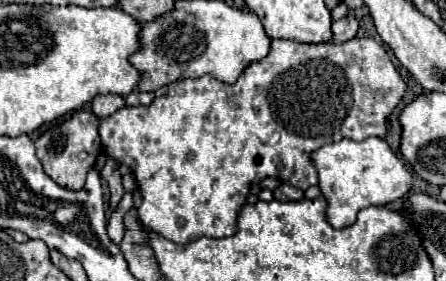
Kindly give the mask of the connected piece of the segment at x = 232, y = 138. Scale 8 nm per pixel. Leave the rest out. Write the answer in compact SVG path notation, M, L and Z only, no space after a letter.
M272 39L272 49L266 59L252 63L234 85L216 81L212 75L202 75L198 79L178 79L168 85L168 93L164 97L156 97L150 105L140 107L122 107L114 115L100 121L98 133L102 139L102 149L108 157L118 159L120 163L126 163L130 171L134 173L136 185L142 193L142 205L138 209L138 221L152 233L162 235L168 241L174 243L188 243L196 241L200 237L230 237L238 229L238 213L246 205L246 199L250 195L250 183L260 183L266 177L278 177L288 185L294 185L302 191L306 191L312 185L318 185L318 173L312 165L312 153L320 149L326 143L340 141L340 139L368 139L368 137L382 137L388 135L388 119L398 107L398 103L406 97L408 85L400 77L396 65L392 63L386 49L376 43L374 39L358 39L346 43L318 43L318 45L304 45L298 41L286 41L286 39Z

